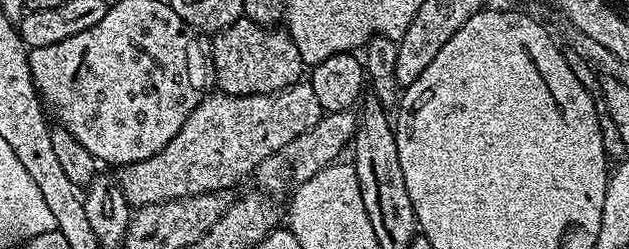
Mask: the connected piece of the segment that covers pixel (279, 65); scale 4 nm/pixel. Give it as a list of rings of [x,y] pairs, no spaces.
[[[242,17],[236,19],[227,29],[216,32],[212,39],[213,78],[218,91],[224,91],[227,95],[275,95],[278,91],[302,82],[303,64],[299,49],[295,49],[295,41],[288,30],[260,27],[255,21]]]

